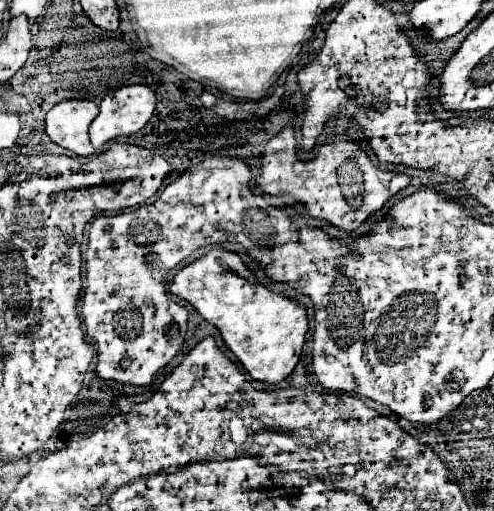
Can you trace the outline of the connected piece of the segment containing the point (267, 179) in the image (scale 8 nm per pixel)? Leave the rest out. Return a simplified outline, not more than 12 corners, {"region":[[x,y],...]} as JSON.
{"region":[[292,123],[266,145],[254,183],[292,195],[314,219],[356,231],[404,173],[374,167],[338,137],[312,161],[292,149]]}

